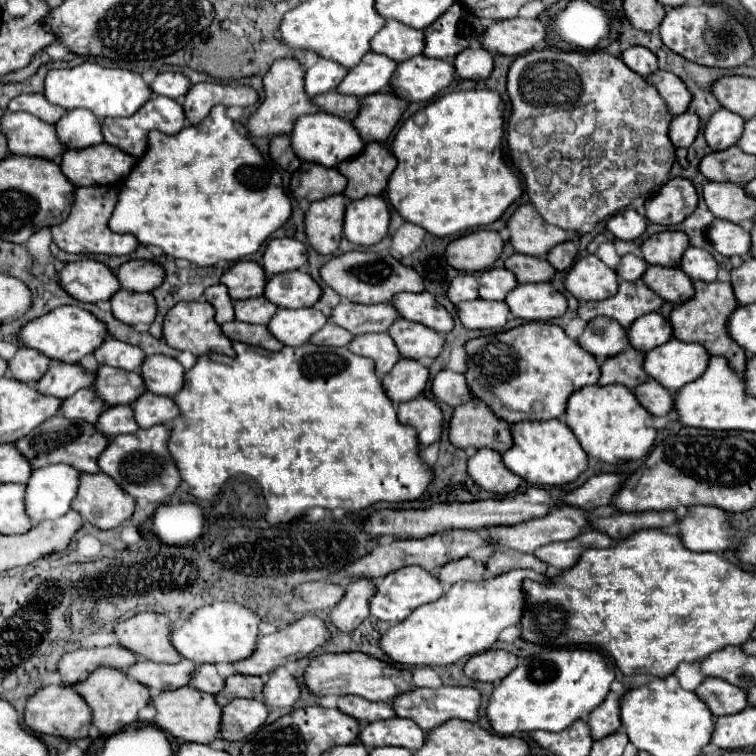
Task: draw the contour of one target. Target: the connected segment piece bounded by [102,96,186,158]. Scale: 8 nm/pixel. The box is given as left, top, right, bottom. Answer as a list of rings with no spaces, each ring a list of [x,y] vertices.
[[[154,96],[152,100],[148,100],[134,116],[128,118],[106,118],[102,124],[102,134],[104,134],[104,142],[122,148],[124,152],[130,152],[132,156],[142,158],[144,152],[148,150],[148,132],[150,130],[160,130],[164,134],[176,134],[186,126],[186,116],[184,116],[184,108],[180,102],[166,98],[166,96]]]

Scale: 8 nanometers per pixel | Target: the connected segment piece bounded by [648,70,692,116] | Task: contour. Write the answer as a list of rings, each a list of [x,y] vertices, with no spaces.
[[[656,70],[652,76],[648,76],[648,82],[658,88],[660,96],[664,96],[664,100],[670,106],[674,116],[684,114],[688,110],[688,104],[692,102],[692,94],[676,74]]]

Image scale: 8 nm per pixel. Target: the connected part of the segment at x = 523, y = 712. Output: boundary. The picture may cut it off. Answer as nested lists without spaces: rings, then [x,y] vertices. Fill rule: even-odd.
[[[546,648],[536,656],[520,658],[518,666],[494,686],[486,718],[490,720],[492,730],[500,736],[530,734],[534,730],[562,732],[572,722],[586,720],[588,714],[602,704],[614,676],[608,658],[602,652],[582,648]],[[572,650],[574,668],[570,668]]]

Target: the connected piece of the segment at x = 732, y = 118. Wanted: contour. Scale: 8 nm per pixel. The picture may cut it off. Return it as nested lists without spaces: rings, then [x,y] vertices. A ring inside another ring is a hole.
[[[726,108],[718,110],[710,118],[710,122],[706,124],[706,130],[704,130],[708,146],[710,148],[712,146],[728,146],[728,148],[734,146],[742,138],[744,124],[746,124],[746,120],[740,114],[728,112]]]

